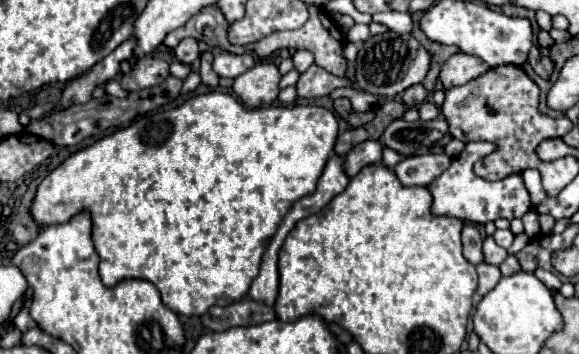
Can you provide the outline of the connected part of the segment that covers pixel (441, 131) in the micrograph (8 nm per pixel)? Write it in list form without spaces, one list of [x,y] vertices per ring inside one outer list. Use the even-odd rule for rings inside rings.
[[[441,116],[429,122],[393,120],[383,132],[383,144],[401,154],[413,154],[419,146],[429,146],[441,140],[445,134],[447,134],[447,122]]]

